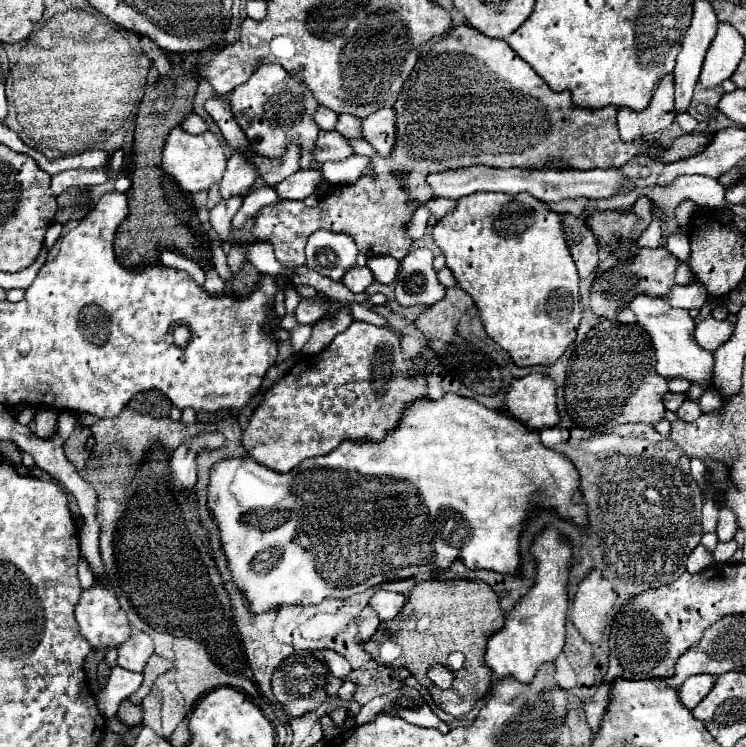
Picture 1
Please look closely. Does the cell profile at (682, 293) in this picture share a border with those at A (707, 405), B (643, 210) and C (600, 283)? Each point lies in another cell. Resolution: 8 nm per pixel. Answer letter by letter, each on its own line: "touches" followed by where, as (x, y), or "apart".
A: apart
B: apart
C: touches (669, 291)

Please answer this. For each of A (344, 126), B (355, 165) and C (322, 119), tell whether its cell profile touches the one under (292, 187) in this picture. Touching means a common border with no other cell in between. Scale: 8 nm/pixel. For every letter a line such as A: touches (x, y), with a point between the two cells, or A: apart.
A: apart
B: touches (323, 175)
C: apart

